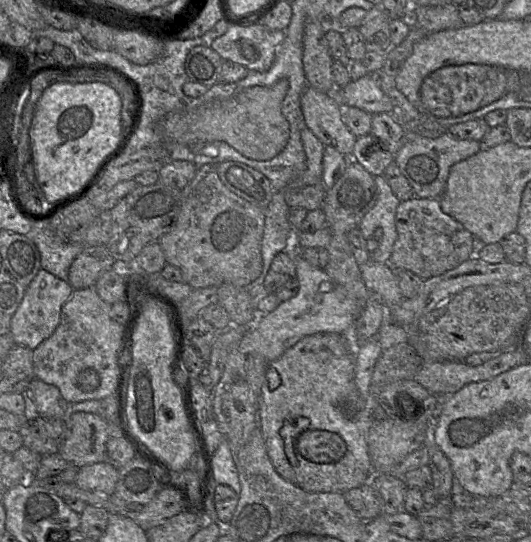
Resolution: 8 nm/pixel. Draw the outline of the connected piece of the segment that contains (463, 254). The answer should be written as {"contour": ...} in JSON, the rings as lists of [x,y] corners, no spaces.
{"contour":[[[414,197],[401,201],[395,217],[397,239],[388,264],[426,280],[459,266],[477,254],[477,239],[461,223],[444,213],[439,199]]]}

